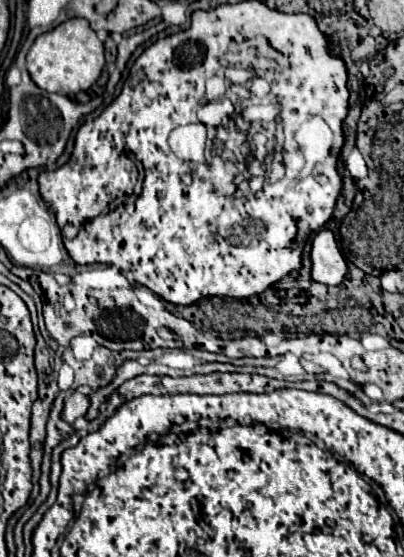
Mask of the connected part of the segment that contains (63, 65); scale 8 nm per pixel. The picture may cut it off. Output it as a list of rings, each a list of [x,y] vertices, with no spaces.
[[[70,18],[34,40],[26,56],[26,64],[32,80],[42,90],[68,96],[88,90],[98,80],[104,68],[104,46],[98,40],[96,32],[90,28],[86,18]]]

